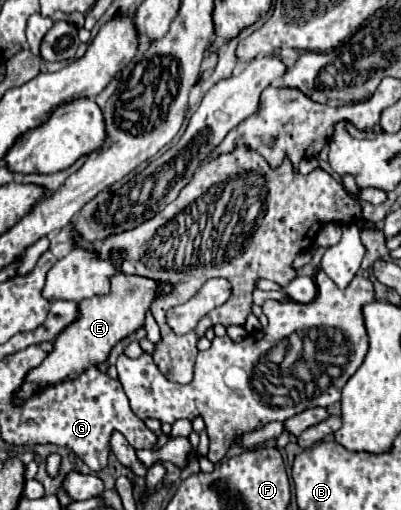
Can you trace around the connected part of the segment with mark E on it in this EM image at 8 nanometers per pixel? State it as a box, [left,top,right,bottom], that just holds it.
[16,274,168,402]

